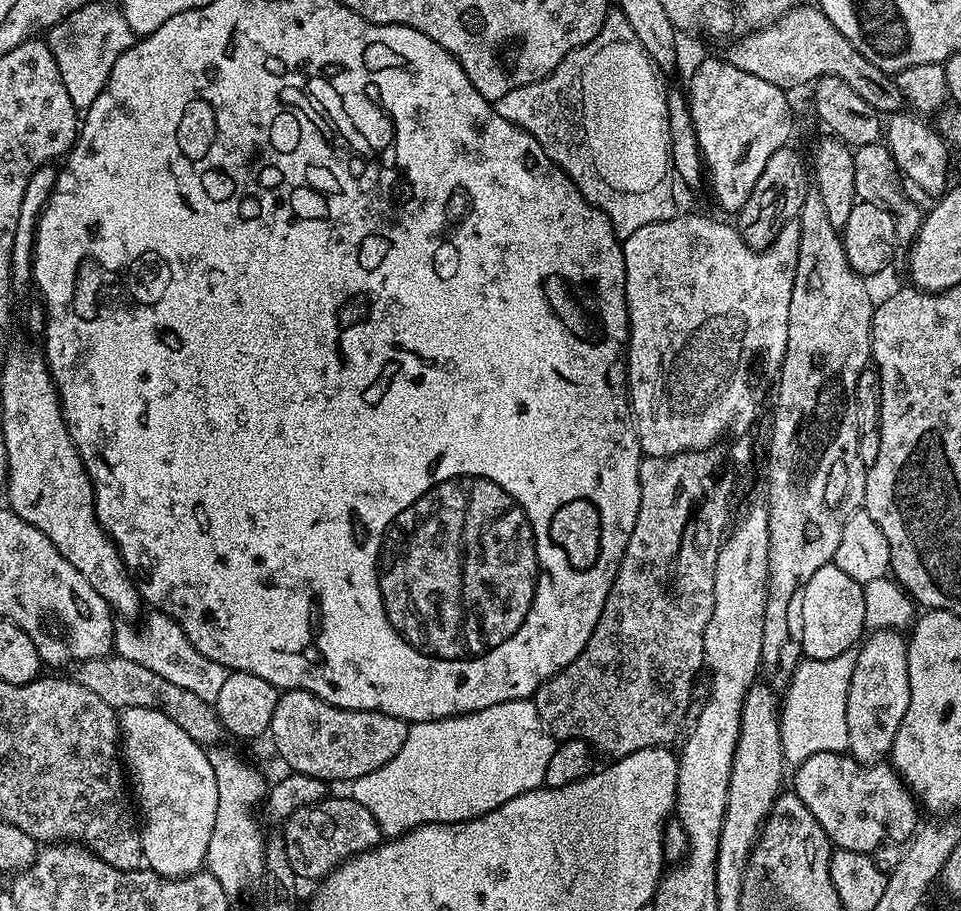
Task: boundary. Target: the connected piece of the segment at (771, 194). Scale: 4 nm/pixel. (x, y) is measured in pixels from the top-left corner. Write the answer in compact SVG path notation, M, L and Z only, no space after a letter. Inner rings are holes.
M785 146L774 150L770 154L766 167L762 169L762 178L758 178L758 186L746 198L746 206L742 206L738 213L738 231L740 237L751 248L768 248L778 238L782 226L786 226L788 220L799 217L800 207L806 198L810 187L810 172L806 167L806 160L792 149Z

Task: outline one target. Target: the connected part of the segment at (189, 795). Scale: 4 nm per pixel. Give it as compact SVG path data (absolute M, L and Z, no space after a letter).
M125 708L118 719L122 760L134 789L139 815L142 820L144 815L145 820L140 828L144 864L169 878L201 871L205 867L218 805L214 769L205 749L194 742L178 722L170 722L170 718L158 714L158 710Z

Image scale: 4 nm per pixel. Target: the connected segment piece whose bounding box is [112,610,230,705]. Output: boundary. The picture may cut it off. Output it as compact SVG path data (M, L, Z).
M155 610L147 614L149 616L143 617L145 620L141 628L135 628L132 625L135 623L124 618L115 621L112 629L112 647L115 655L130 658L130 662L138 662L138 666L146 666L146 670L154 670L154 674L159 674L169 682L175 682L185 690L191 690L198 694L198 698L202 698L202 702L213 705L230 673L229 669L206 658L206 654L194 650L190 638L186 638L182 626L178 626L174 618Z

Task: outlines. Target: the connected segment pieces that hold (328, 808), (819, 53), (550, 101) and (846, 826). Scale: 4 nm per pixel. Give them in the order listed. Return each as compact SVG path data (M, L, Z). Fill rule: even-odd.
M347 795L334 796L321 800L319 804L302 806L302 810L294 810L294 814L283 821L286 858L290 858L290 866L301 881L319 882L344 861L381 843L382 833L378 822L374 822L374 814Z
M808 2L801 3L799 8L791 8L785 16L770 24L757 27L744 42L744 48L727 53L726 59L729 64L738 66L738 70L762 78L762 82L793 90L803 84L811 85L821 76L837 76L848 83L854 94L862 97L862 102L881 114L898 112L905 107L904 95L898 90L895 79L874 66L874 62L863 56L819 7L812 5L811 8Z
M612 10L609 11L608 17L604 19L602 30L598 30L598 34L593 40L586 42L580 48L575 48L570 54L566 54L564 61L546 78L542 78L534 84L518 86L514 90L510 90L510 94L502 94L502 98L495 100L494 107L498 114L502 114L502 118L506 118L506 122L514 122L514 126L526 130L540 143L542 150L546 150L548 157L572 179L574 186L578 186L581 194L594 207L601 208L606 214L606 218L610 218L617 236L623 238L634 234L634 230L642 230L642 226L650 226L654 222L669 220L672 216L677 215L678 212L678 208L676 208L676 192L672 189L674 180L672 177L672 159L670 158L669 89L667 87L664 88L664 84L660 79L662 79L661 73L656 65L653 64L652 59L646 54L642 42L638 42L638 37L634 34L634 30L630 30L630 22L626 22L626 18L619 10Z
M815 752L810 754L810 758L806 758L801 764L795 765L794 772L796 777L793 778L791 787L794 789L798 799L806 806L806 810L810 810L810 814L814 814L814 818L818 818L818 826L822 826L822 830L828 835L836 848L845 848L846 850L858 850L859 852L875 853L875 848L880 848L889 840L892 844L903 845L905 842L912 839L917 831L918 823L916 824L916 808L918 812L918 801L911 788L900 779L896 773L896 769L888 762L877 762L875 764L862 764L859 760L850 754L842 752Z

